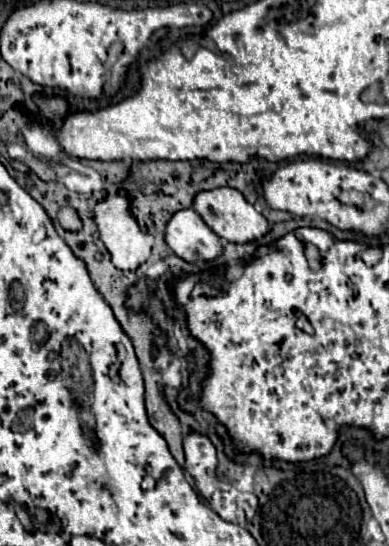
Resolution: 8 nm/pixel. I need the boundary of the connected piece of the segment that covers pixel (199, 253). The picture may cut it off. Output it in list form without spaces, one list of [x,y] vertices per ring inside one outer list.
[[[192,209],[176,211],[166,223],[166,243],[168,247],[190,263],[202,263],[218,257],[222,253],[222,243],[202,217]]]

